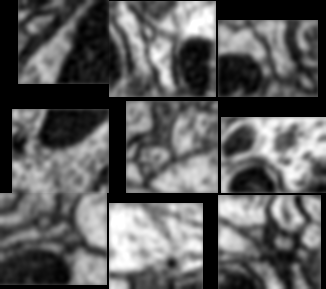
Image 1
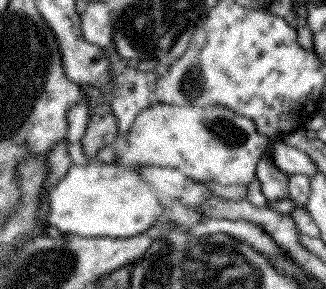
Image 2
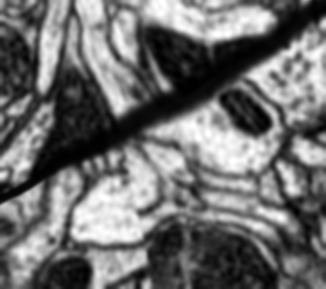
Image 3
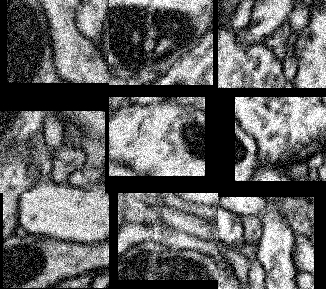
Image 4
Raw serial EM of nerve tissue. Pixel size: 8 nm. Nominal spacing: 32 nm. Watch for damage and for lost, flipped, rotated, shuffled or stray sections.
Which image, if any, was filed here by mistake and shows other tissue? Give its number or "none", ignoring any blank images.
none

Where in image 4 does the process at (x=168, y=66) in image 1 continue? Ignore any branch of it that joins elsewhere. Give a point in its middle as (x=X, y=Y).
(x=91, y=18)

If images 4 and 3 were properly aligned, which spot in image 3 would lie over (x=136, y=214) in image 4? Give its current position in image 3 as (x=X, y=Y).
(x=169, y=190)

